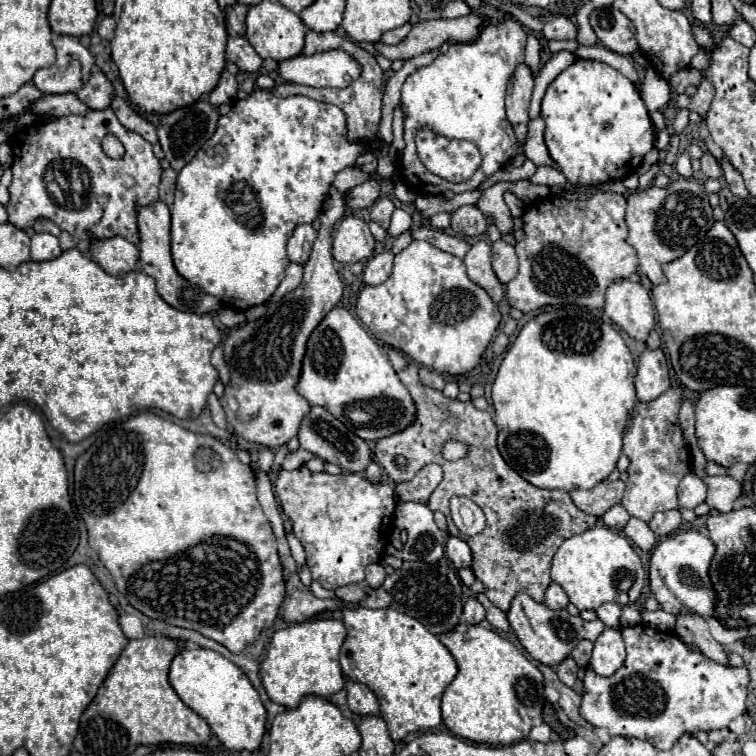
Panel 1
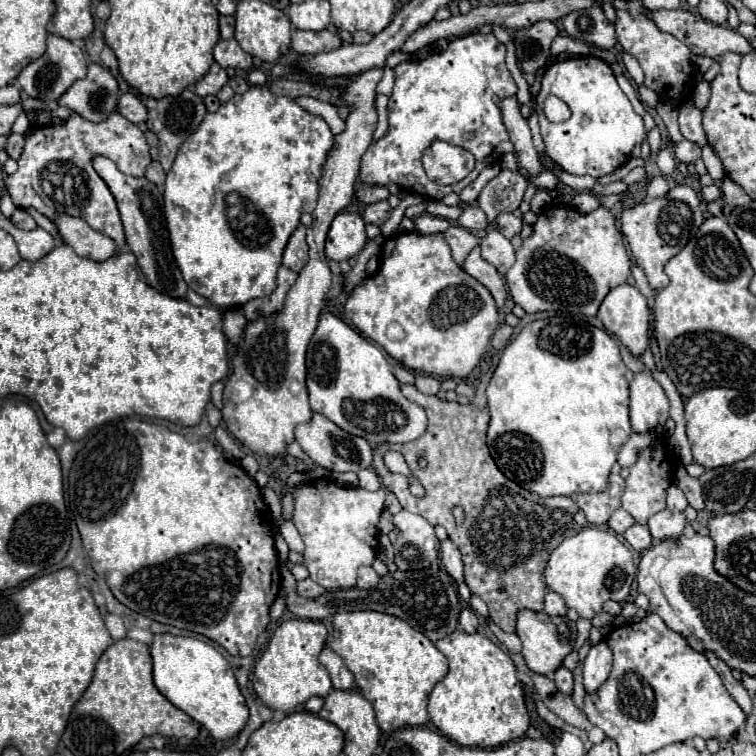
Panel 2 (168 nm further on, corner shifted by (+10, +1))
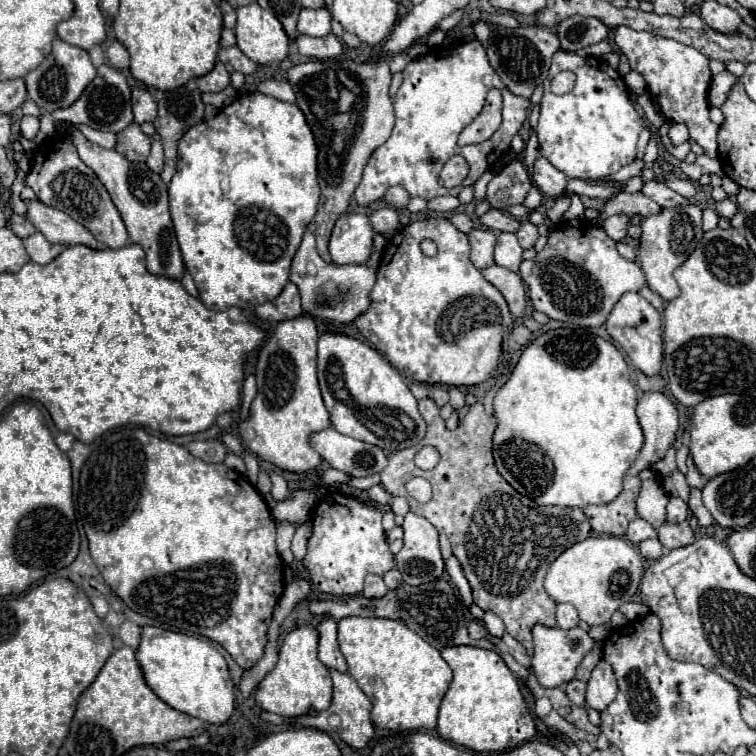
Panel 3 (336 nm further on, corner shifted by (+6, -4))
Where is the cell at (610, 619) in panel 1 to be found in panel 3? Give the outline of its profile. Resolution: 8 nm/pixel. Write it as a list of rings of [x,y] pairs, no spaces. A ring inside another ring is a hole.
[[[628,602],[628,604],[622,604],[620,612],[628,618],[628,620],[640,620],[644,614],[648,614],[648,606],[642,604],[642,602]]]

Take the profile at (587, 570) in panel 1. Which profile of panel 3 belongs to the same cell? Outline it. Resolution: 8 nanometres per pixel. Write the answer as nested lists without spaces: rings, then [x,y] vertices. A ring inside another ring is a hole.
[[[590,536],[584,542],[574,544],[566,552],[562,552],[550,566],[544,588],[554,602],[572,604],[580,620],[590,626],[608,624],[612,614],[638,590],[638,584],[644,576],[644,562],[638,552],[638,546],[620,538],[620,536]]]

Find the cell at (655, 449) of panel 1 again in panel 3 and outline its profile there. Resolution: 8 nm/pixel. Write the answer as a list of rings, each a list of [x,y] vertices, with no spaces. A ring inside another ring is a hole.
[[[644,480],[640,496],[636,500],[636,506],[638,506],[640,518],[644,518],[650,524],[654,524],[654,528],[660,528],[666,522],[668,496],[662,490],[660,482],[656,482],[656,480]]]

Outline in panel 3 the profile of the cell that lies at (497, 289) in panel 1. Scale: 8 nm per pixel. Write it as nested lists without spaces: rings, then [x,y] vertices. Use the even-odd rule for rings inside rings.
[[[498,264],[482,270],[482,274],[490,284],[494,284],[502,292],[502,296],[506,298],[514,318],[518,318],[526,312],[528,296],[526,296],[526,284],[522,282],[520,274],[508,270],[504,266],[498,266]]]

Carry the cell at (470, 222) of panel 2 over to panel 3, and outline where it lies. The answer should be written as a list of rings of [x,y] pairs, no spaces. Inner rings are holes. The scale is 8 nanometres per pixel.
[[[490,210],[488,214],[484,214],[482,218],[482,224],[486,228],[492,228],[492,230],[500,230],[500,232],[516,232],[520,228],[520,220],[500,212],[500,210]]]

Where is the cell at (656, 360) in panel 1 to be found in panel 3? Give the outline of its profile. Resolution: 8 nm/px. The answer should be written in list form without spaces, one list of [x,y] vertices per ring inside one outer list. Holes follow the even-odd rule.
[[[644,392],[638,400],[636,414],[644,430],[644,446],[628,470],[632,476],[662,460],[680,428],[678,410],[662,392]]]

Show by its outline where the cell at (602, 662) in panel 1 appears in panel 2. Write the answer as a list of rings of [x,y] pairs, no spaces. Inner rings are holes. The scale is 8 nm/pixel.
[[[606,641],[592,645],[590,653],[584,659],[584,687],[586,691],[596,691],[610,675],[612,669],[612,651]]]

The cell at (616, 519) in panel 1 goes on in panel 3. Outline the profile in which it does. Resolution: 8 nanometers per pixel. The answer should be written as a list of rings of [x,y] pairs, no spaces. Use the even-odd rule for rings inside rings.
[[[636,518],[634,522],[630,522],[628,526],[628,532],[626,532],[626,538],[634,544],[640,544],[642,540],[648,540],[648,538],[656,538],[658,532],[654,526],[650,526],[646,520],[642,518]]]

